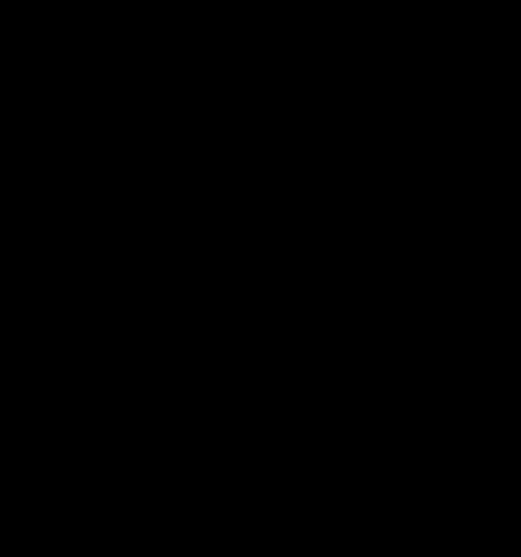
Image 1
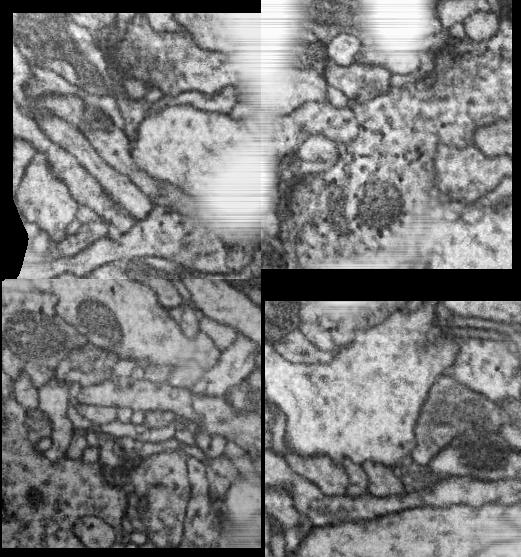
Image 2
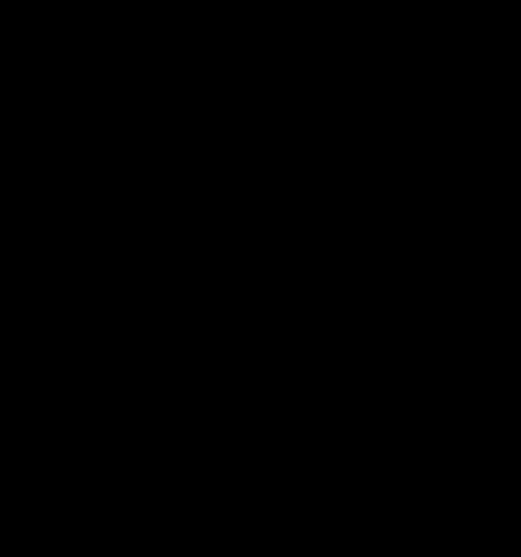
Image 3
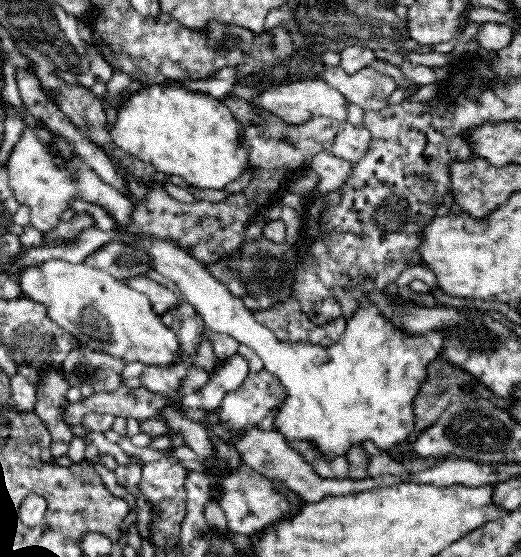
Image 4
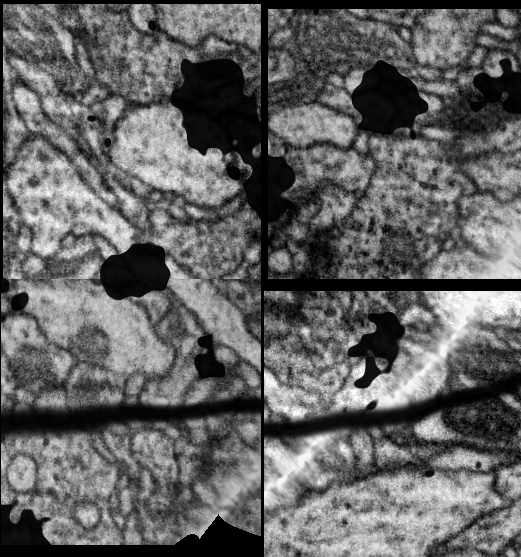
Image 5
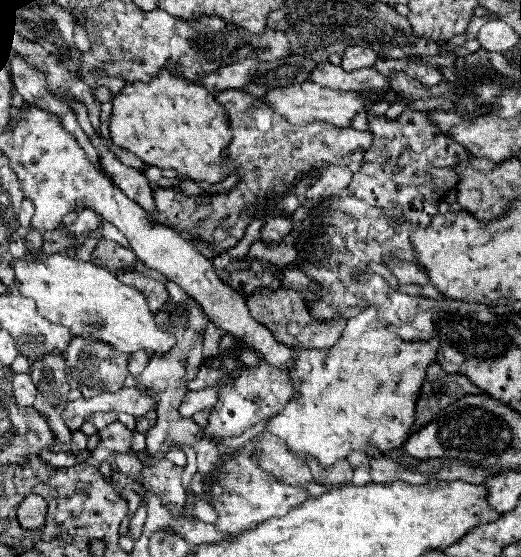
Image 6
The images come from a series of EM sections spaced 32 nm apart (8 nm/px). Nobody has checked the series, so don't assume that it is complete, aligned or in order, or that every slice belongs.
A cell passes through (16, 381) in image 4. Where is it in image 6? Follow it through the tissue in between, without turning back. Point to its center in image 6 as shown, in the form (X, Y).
(24, 391)

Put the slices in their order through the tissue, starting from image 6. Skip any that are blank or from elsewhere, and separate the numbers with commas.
6, 5, 4, 2

